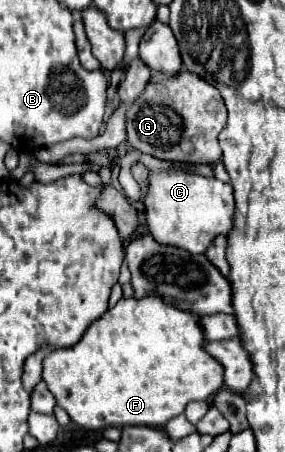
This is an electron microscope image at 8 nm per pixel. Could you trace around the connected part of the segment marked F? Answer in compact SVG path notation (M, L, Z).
M145 296L141 300L121 298L101 320L87 328L75 346L49 352L43 360L43 376L57 404L77 426L87 430L103 430L109 426L163 428L163 424L171 420L171 416L179 416L189 402L207 400L223 386L223 368L203 352L203 334L197 318L165 304L159 296Z

